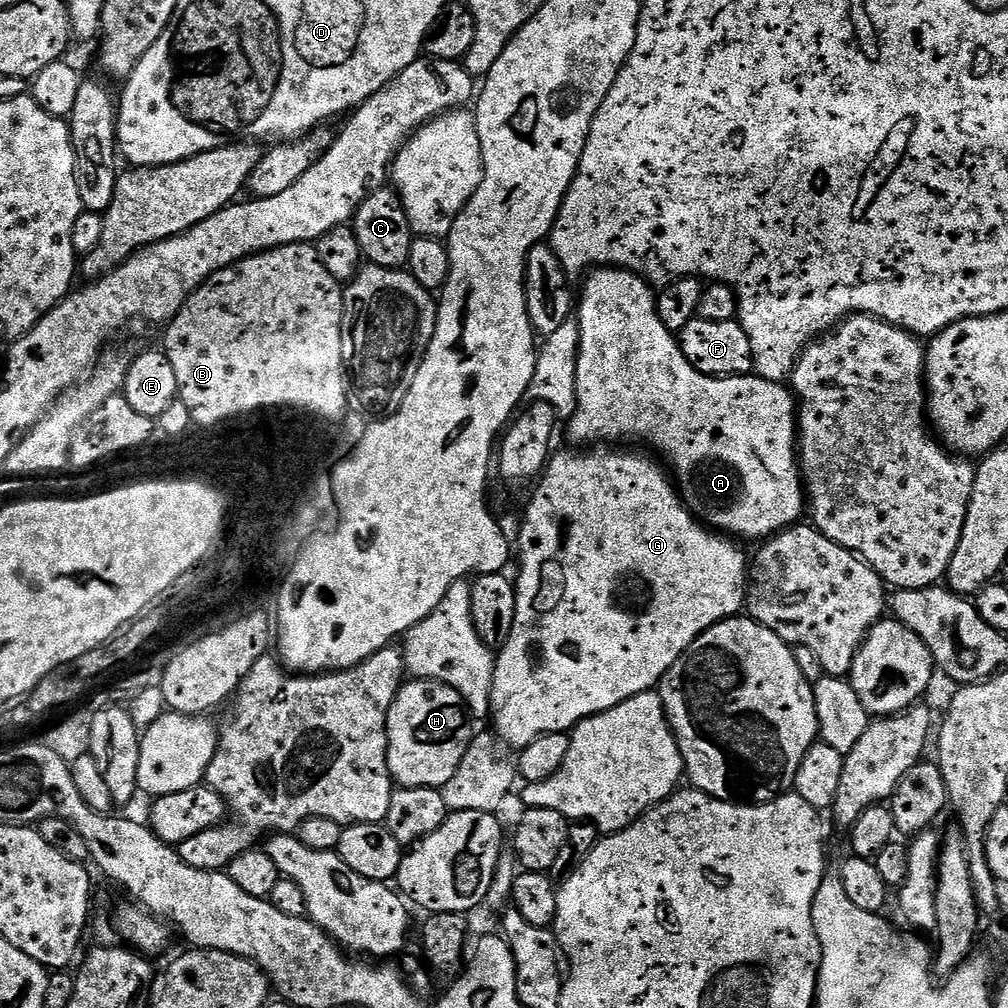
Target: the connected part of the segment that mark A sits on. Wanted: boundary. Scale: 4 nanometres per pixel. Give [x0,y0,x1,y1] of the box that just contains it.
[566,266,806,542]

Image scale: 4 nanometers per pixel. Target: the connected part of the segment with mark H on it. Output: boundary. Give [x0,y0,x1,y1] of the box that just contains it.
[388,678,474,789]

